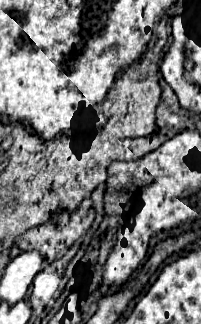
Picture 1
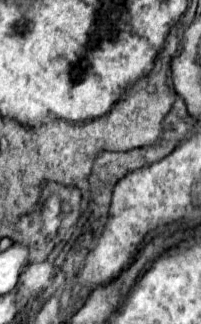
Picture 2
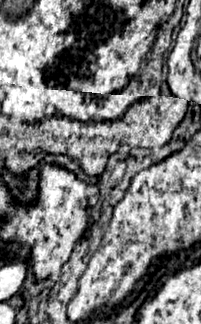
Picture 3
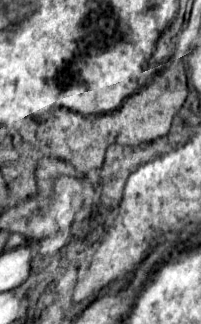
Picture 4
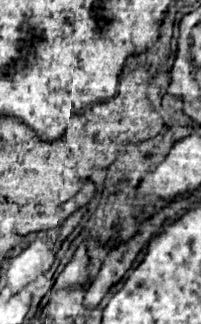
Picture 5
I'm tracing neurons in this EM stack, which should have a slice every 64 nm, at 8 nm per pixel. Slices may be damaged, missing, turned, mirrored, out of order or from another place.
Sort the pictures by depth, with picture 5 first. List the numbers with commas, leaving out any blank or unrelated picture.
5, 1, 2, 4, 3

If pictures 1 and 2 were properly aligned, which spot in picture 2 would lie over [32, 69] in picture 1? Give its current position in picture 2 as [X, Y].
[23, 59]

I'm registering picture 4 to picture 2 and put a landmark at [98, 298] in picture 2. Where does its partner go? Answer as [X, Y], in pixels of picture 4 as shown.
[110, 292]

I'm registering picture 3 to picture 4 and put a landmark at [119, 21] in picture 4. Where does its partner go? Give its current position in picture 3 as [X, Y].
[117, 12]

